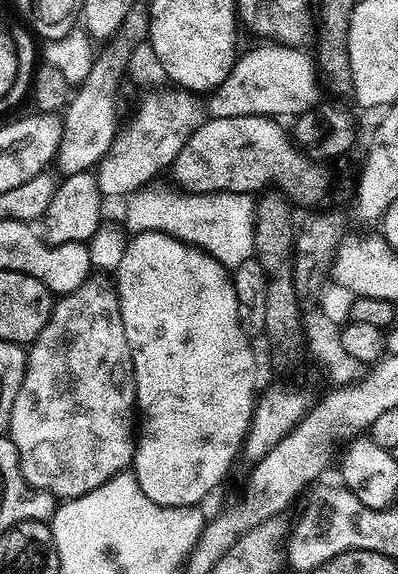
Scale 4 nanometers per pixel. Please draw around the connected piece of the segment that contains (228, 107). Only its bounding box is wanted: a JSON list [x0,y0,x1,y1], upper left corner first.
[206,42,321,119]

